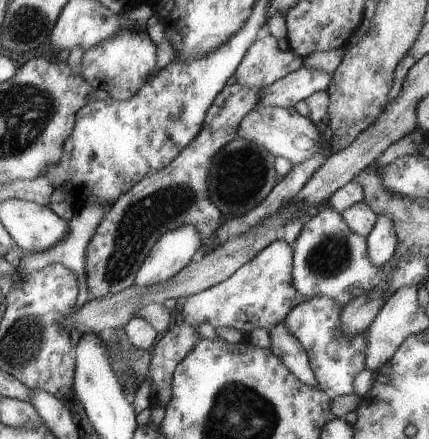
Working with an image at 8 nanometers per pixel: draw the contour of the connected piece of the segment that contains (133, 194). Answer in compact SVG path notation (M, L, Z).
M238 83L228 85L215 96L210 110L207 112L206 124L199 136L184 150L179 152L174 162L170 162L161 171L139 180L130 191L120 195L107 210L104 220L98 225L92 240L89 242L85 260L85 286L94 299L99 299L127 289L135 284L136 275L141 264L147 257L154 244L159 242L159 238L166 232L184 225L195 226L203 235L204 243L214 238L218 228L225 222L225 218L220 208L212 202L210 190L208 190L208 176L215 154L222 150L224 146L236 138L236 132L240 121L257 104L263 89L250 88Z

